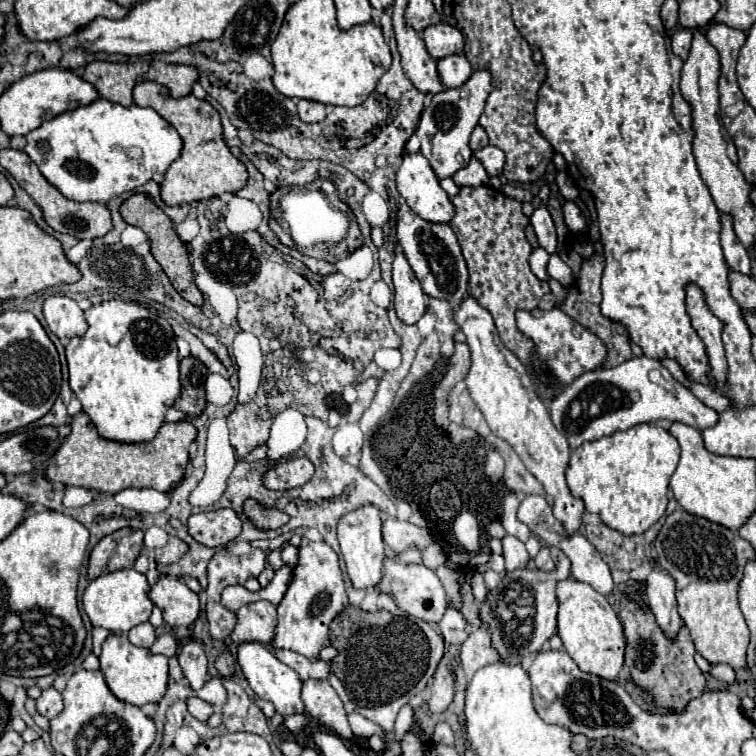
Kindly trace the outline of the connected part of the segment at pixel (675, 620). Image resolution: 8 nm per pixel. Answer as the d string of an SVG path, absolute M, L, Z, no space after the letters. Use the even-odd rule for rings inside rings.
M654 565L652 573L646 579L646 603L656 615L658 625L670 637L674 637L682 625L682 619L676 611L676 581L662 567Z

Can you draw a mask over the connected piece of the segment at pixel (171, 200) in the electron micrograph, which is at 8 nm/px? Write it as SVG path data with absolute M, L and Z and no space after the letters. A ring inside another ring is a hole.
M144 81L134 87L134 103L140 107L154 109L178 131L184 143L182 155L176 161L172 161L172 165L164 173L164 181L160 183L160 197L166 205L182 205L182 203L212 199L226 191L236 193L246 185L246 177L248 177L246 167L226 147L222 139L220 117L212 109L212 105L196 99L194 95L174 99L170 97L166 87L154 81Z

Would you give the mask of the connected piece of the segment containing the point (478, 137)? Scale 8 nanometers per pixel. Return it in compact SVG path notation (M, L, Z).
M478 125L478 127L472 131L472 137L470 137L470 149L476 151L476 149L486 147L486 145L488 145L488 135L486 135L486 131Z

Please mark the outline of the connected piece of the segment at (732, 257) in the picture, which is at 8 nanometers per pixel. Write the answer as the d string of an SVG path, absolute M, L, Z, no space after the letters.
M722 215L722 251L724 251L726 263L732 271L750 275L750 257L748 257L746 247L734 235L730 215Z

